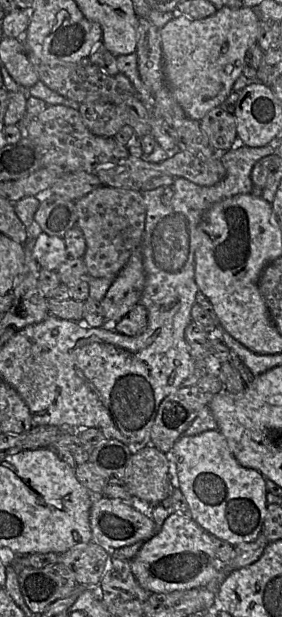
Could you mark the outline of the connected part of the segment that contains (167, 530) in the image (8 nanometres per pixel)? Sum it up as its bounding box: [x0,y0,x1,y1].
[130,512,220,593]

